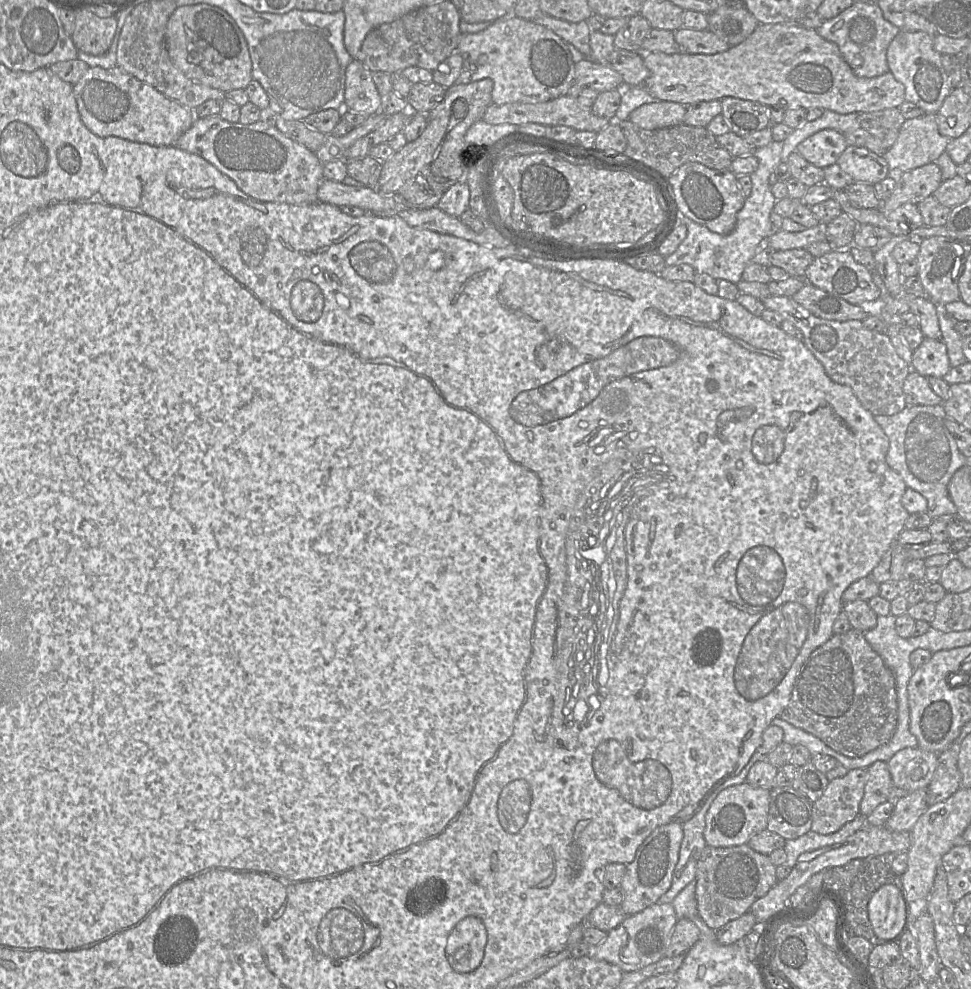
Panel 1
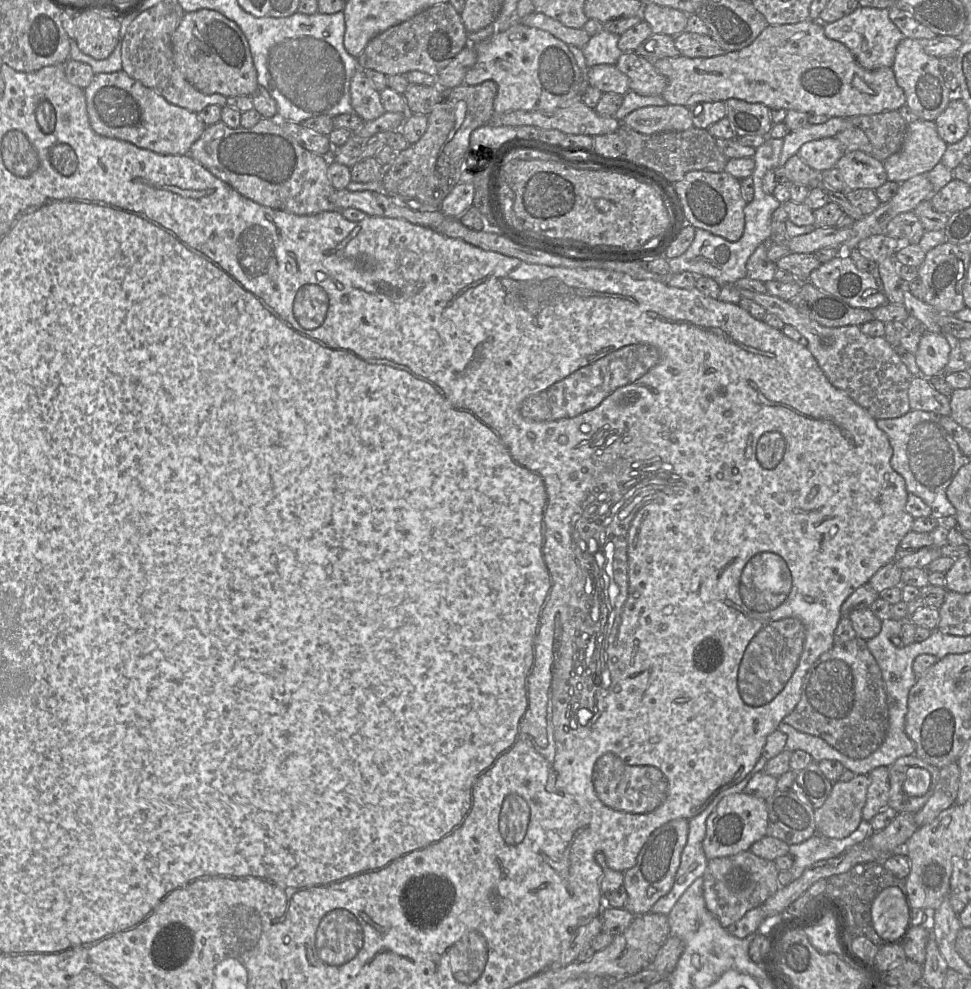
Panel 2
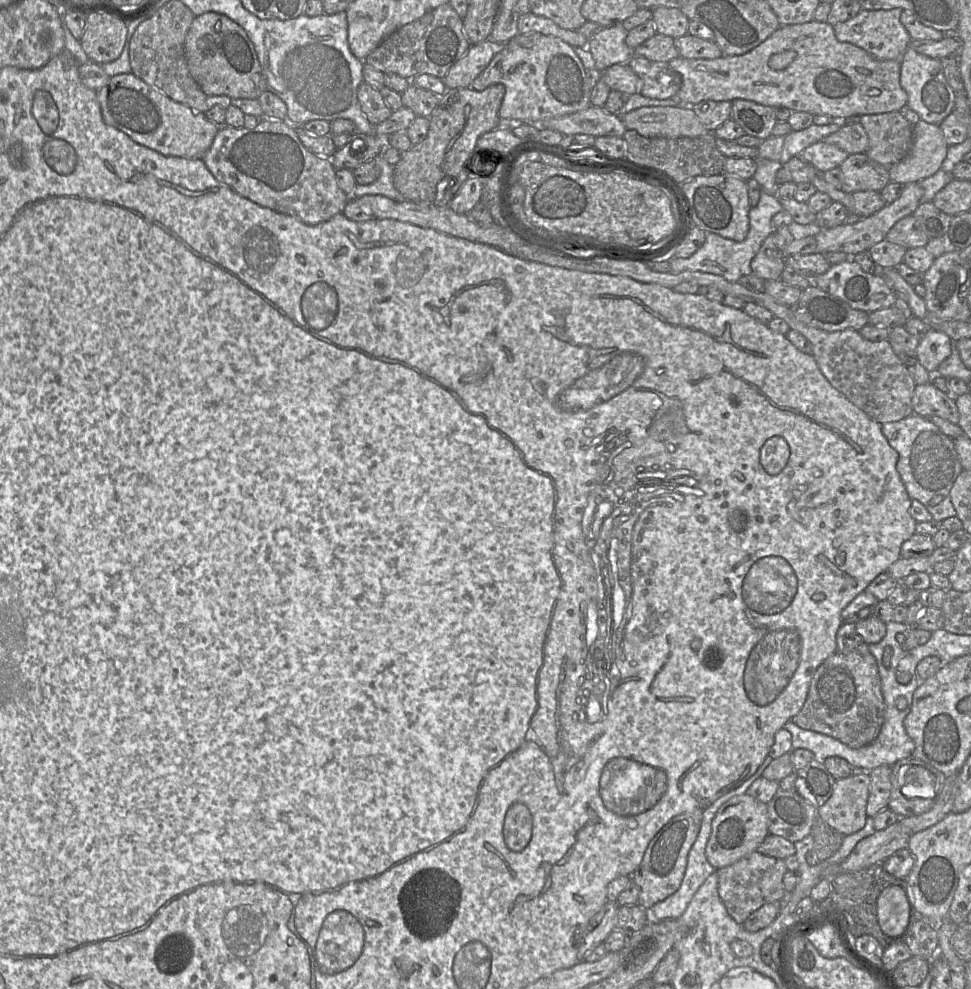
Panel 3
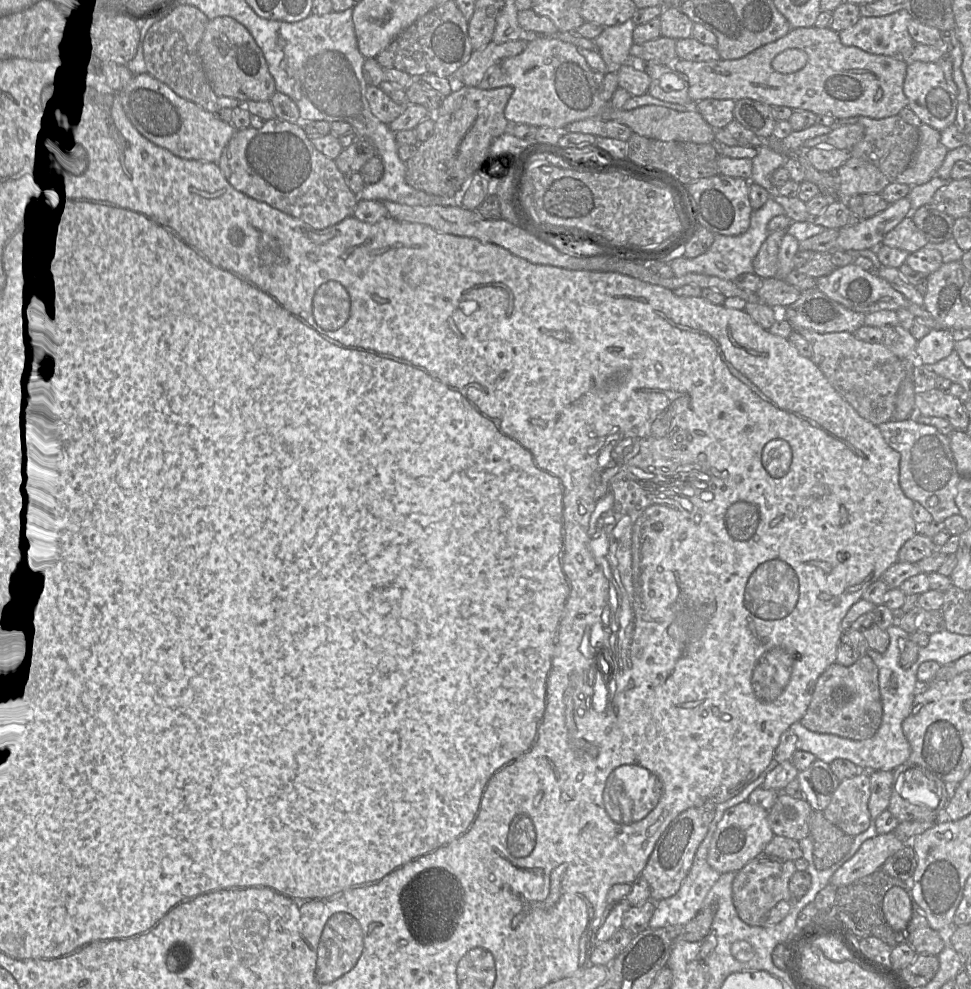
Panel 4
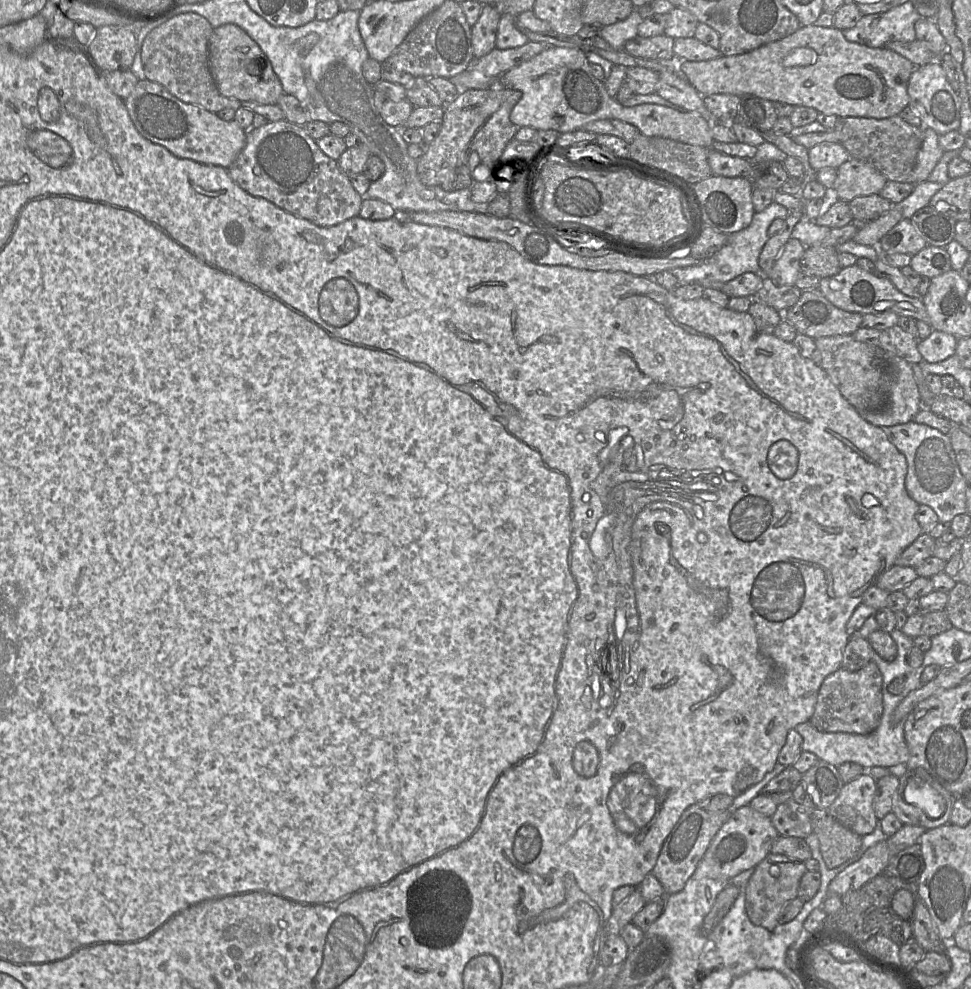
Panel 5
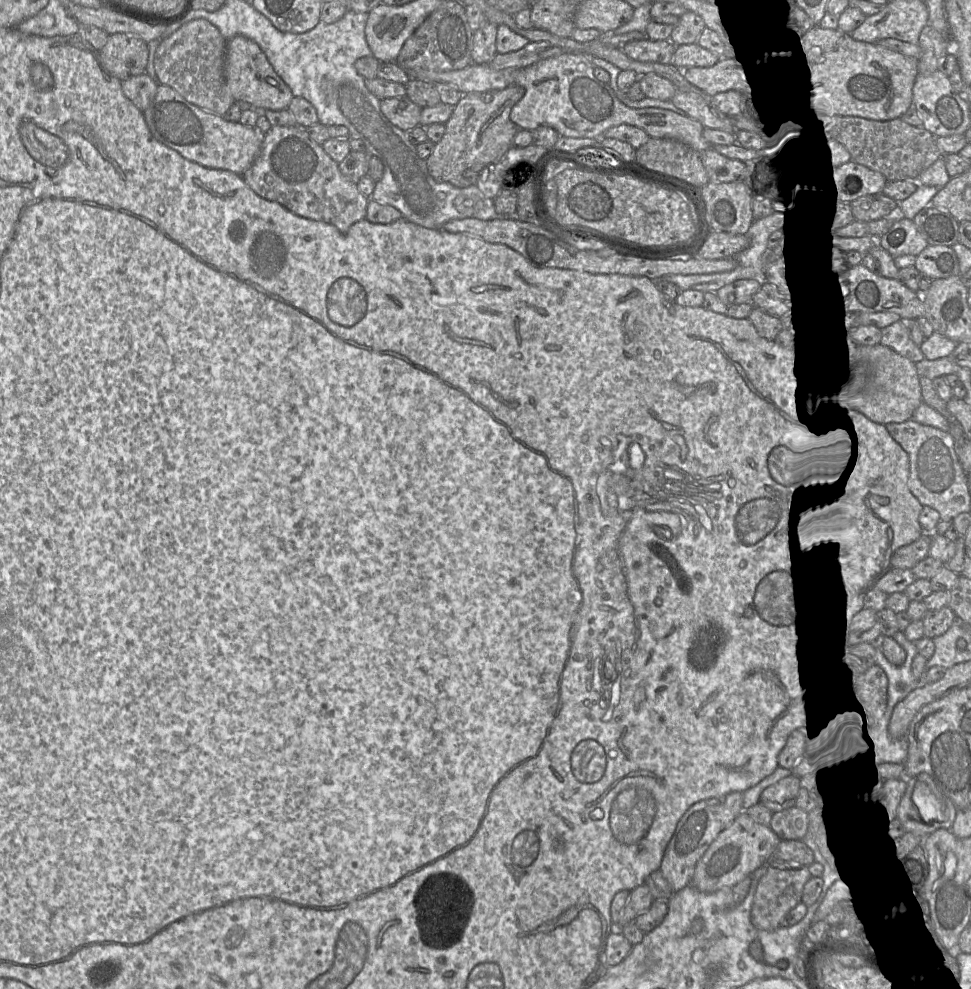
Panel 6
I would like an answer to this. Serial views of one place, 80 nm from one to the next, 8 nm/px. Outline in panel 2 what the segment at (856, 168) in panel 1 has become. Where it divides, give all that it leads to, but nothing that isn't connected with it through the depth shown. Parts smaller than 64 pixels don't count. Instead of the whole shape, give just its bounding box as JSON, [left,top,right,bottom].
[836,151,887,192]

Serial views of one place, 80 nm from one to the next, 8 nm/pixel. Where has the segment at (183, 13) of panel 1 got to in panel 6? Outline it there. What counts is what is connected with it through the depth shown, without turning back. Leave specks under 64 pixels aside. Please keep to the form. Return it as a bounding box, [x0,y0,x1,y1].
[224,35,294,110]

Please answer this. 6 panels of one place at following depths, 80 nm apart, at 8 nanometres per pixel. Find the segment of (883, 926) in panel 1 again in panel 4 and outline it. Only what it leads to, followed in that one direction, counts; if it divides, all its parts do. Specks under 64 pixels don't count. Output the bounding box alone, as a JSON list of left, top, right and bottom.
[882,886,914,931]

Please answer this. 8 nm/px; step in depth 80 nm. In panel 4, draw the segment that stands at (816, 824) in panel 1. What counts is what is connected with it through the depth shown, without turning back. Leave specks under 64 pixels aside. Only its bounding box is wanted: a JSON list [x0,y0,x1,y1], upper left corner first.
[823,772,870,837]

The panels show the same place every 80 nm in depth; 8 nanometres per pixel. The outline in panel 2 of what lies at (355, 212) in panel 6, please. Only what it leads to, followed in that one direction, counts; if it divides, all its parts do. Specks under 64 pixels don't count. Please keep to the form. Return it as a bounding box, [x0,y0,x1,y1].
[189,118,335,215]

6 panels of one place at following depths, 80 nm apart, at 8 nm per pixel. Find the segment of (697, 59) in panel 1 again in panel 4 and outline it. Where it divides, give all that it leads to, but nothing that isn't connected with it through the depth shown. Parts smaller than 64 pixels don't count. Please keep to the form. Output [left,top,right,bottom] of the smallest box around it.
[673,27,908,119]

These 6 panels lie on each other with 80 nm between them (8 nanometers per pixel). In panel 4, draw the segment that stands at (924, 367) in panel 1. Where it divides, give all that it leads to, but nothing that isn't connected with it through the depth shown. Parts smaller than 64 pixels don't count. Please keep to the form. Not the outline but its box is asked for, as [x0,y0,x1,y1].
[917,330,955,365]

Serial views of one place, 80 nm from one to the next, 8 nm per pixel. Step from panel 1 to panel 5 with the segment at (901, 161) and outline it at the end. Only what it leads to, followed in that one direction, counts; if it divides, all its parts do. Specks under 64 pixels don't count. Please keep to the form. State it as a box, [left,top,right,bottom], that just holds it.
[906,128,943,185]

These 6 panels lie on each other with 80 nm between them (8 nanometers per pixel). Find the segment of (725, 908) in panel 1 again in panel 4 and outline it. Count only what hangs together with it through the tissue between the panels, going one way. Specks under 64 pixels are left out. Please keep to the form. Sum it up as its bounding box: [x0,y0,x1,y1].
[732,852,796,926]

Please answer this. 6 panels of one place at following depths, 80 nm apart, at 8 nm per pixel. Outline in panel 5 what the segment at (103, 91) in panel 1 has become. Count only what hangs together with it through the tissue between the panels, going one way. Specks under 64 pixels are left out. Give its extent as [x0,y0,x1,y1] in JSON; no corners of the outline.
[123,79,247,169]

